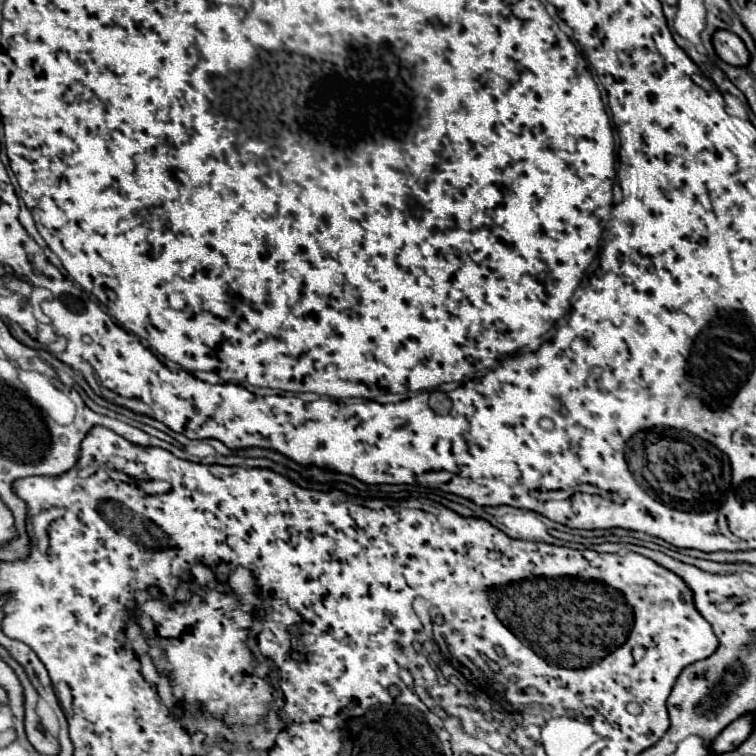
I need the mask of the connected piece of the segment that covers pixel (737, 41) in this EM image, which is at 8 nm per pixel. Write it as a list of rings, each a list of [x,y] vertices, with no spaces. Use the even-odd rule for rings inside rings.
[[[718,29],[718,33],[714,33],[714,37],[712,37],[712,45],[714,45],[716,55],[722,61],[736,65],[736,67],[742,67],[748,63],[748,51],[738,35],[734,35],[726,29]]]

